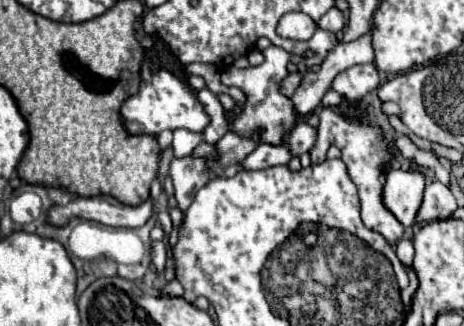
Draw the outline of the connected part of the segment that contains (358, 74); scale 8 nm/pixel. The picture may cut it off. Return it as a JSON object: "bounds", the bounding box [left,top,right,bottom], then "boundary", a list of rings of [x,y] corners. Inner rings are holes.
{"bounds":[332,64,380,100],"boundary":[[[356,64],[348,70],[344,70],[342,74],[336,76],[336,80],[332,82],[332,88],[346,96],[348,100],[360,100],[362,96],[374,92],[380,84],[380,76],[376,66],[370,64]]]}

